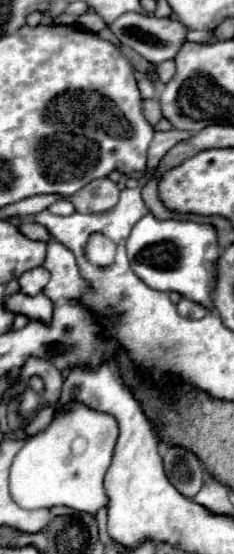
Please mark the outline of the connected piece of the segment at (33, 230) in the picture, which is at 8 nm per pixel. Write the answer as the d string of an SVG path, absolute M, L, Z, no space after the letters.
M23 223L19 225L19 229L23 235L27 235L33 241L43 241L43 243L51 241L51 233L47 233L47 229L43 229L43 225L39 223Z

